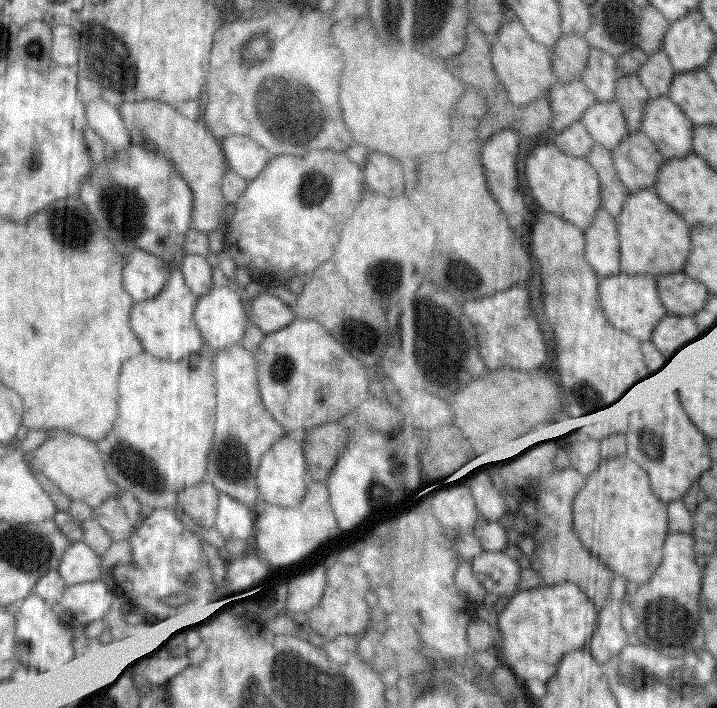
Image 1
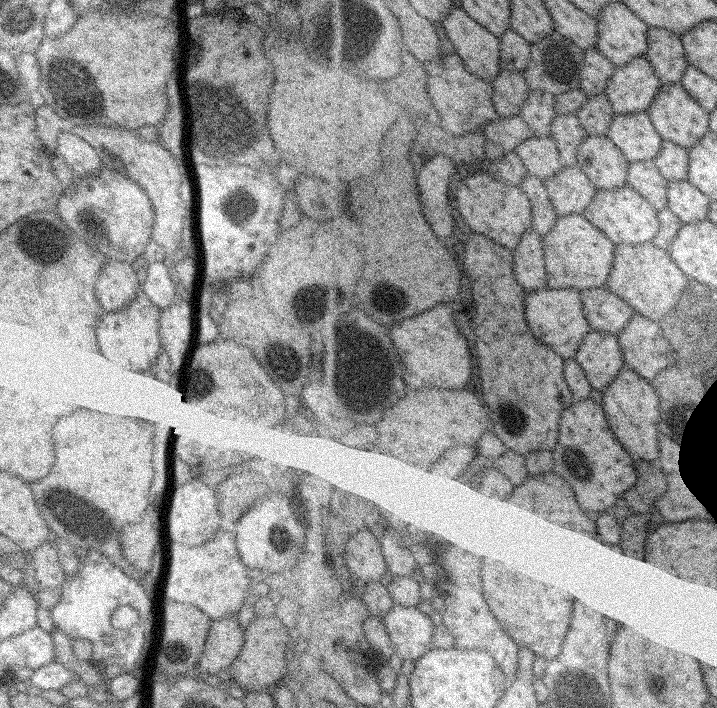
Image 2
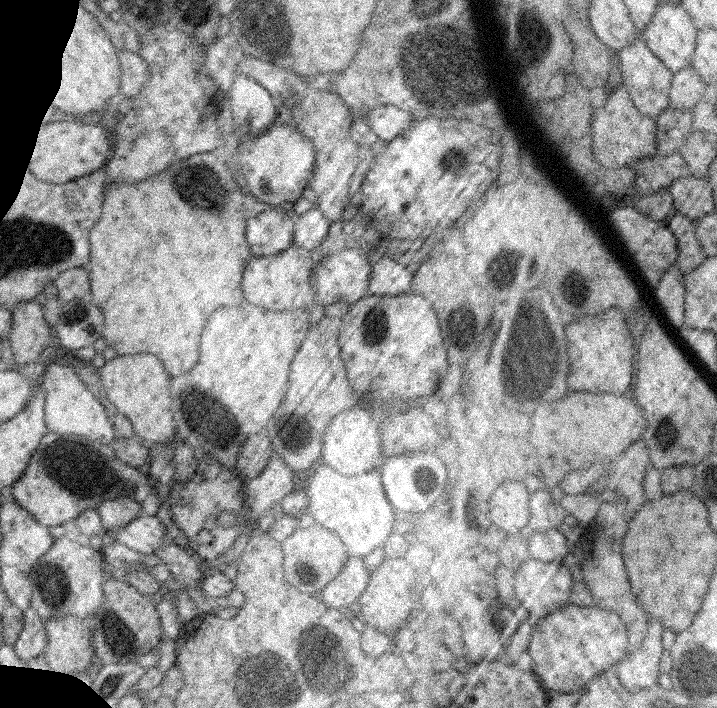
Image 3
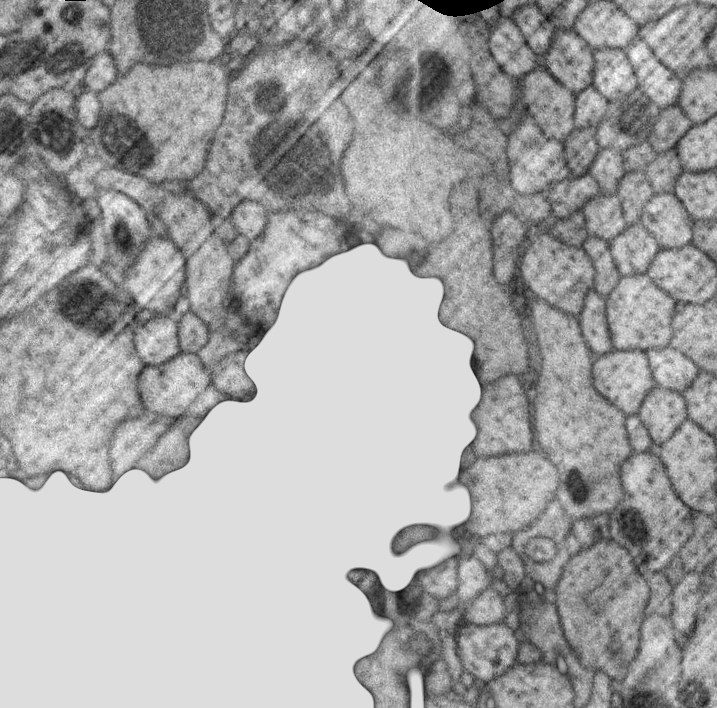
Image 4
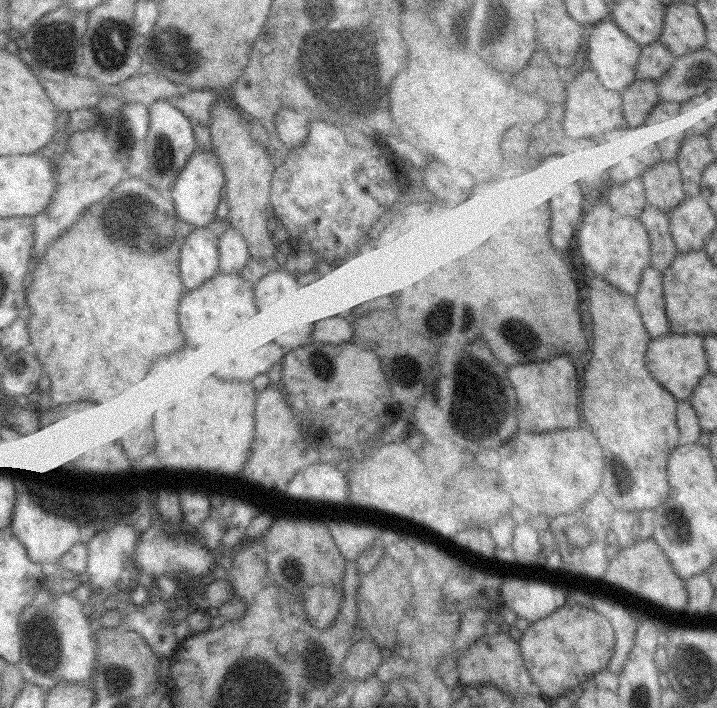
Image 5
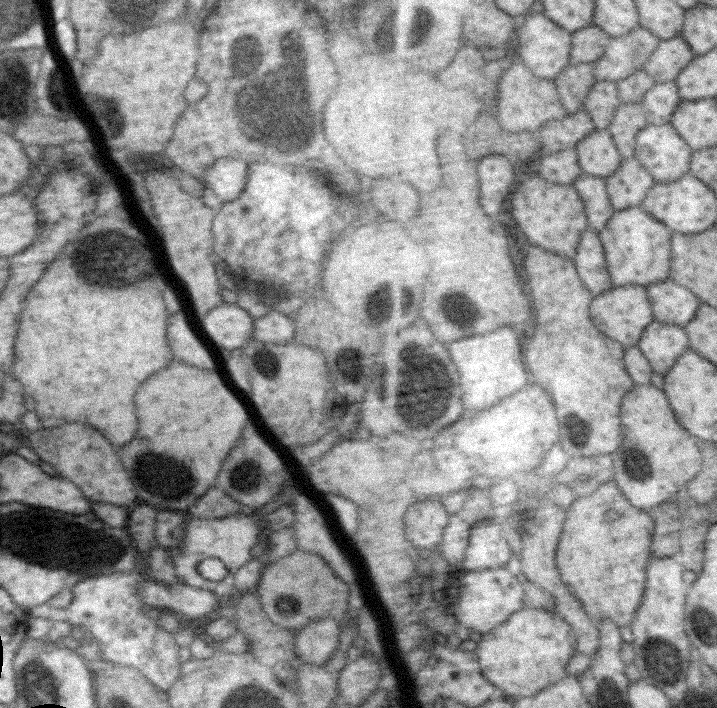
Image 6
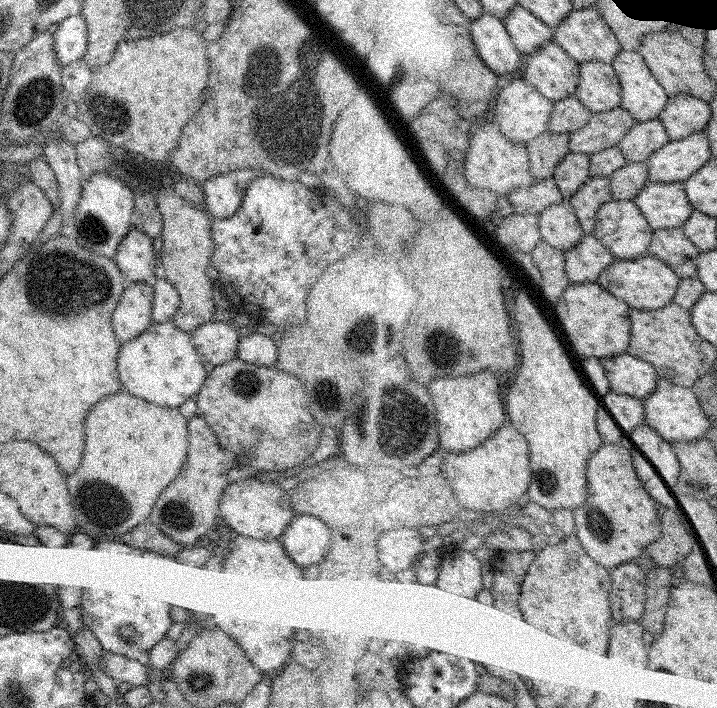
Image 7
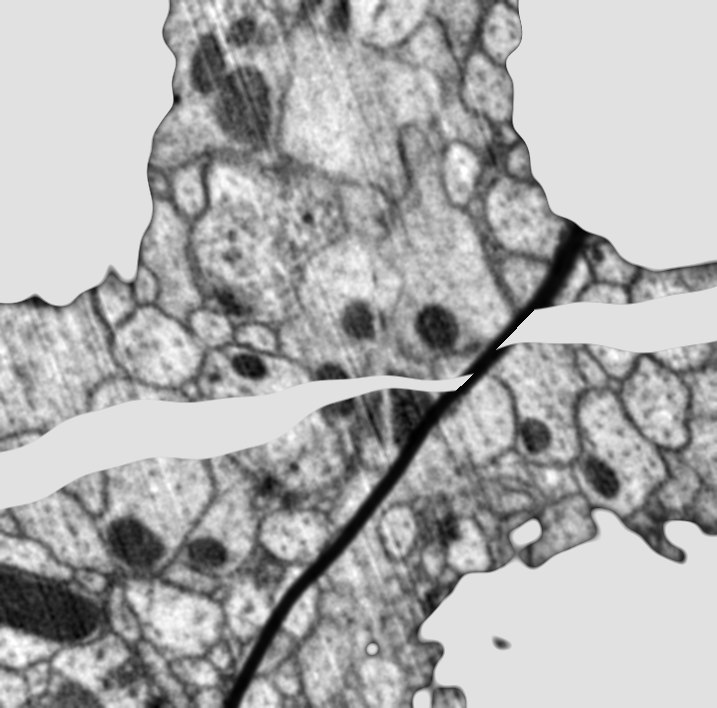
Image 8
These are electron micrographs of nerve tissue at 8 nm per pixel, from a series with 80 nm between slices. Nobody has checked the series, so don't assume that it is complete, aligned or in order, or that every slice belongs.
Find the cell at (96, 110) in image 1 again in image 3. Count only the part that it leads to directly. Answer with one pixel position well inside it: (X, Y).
(252, 109)

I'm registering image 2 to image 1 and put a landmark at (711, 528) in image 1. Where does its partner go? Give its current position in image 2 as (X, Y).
(641, 538)

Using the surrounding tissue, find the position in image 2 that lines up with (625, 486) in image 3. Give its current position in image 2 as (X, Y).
(487, 477)

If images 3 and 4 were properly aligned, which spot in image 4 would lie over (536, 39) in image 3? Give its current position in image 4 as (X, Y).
(439, 72)

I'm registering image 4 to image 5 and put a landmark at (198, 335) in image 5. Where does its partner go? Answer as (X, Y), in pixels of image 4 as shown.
(160, 406)

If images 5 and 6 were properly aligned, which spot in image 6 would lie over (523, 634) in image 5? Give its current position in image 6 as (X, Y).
(480, 640)

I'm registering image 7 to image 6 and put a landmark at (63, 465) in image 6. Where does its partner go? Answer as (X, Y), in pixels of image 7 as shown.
(7, 484)

